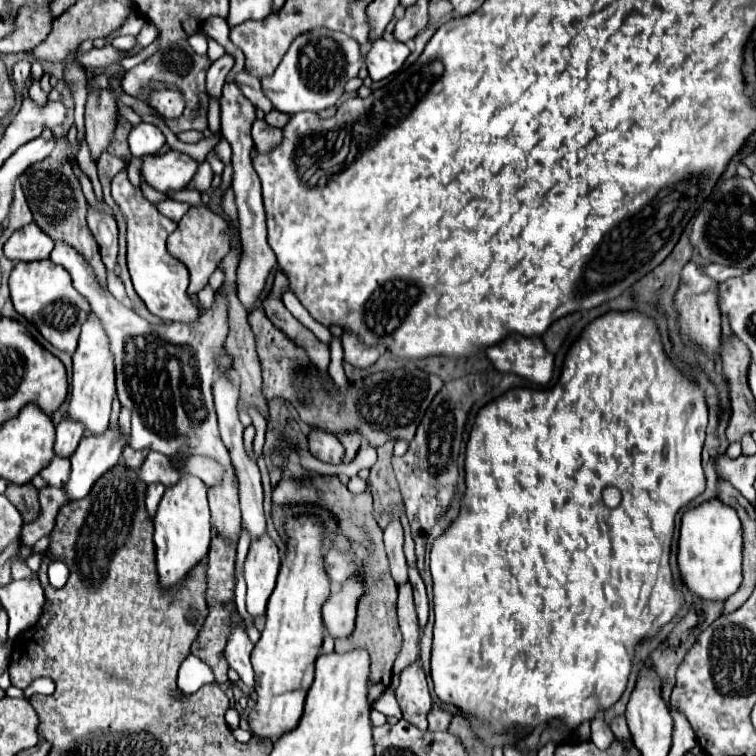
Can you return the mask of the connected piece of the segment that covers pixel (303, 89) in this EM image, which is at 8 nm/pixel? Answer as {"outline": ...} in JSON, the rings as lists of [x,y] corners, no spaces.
{"outline":[[[319,27],[299,35],[291,43],[275,73],[261,79],[261,87],[273,107],[281,113],[293,115],[299,111],[323,111],[337,103],[337,99],[343,95],[347,79],[355,77],[359,69],[359,43],[355,43],[355,39],[347,37],[345,33]]]}

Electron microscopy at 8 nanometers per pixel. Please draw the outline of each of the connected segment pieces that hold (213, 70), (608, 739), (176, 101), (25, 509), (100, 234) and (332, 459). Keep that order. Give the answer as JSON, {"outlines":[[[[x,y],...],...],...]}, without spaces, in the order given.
{"outlines":[[[[223,55],[221,59],[217,59],[215,63],[211,63],[211,67],[207,69],[207,97],[209,99],[221,99],[221,89],[225,83],[227,73],[233,69],[233,57],[231,55]]],[[[597,715],[595,721],[591,721],[591,741],[595,743],[595,747],[599,747],[601,751],[607,751],[611,747],[611,743],[615,741],[615,735],[611,733],[611,729],[605,725],[603,717]]],[[[161,87],[153,91],[155,95],[151,95],[151,105],[163,115],[163,117],[179,117],[185,103],[181,93],[175,87]]],[[[31,483],[25,485],[7,485],[5,497],[19,509],[23,515],[23,521],[33,521],[39,513],[39,501],[37,501],[37,489]]],[[[89,205],[87,209],[87,225],[101,249],[103,263],[109,273],[115,273],[115,259],[117,259],[117,223],[109,213],[97,211]]],[[[315,429],[309,433],[309,451],[319,461],[325,461],[331,465],[343,463],[343,455],[345,455],[345,449],[339,443],[339,439],[333,433],[327,433],[321,429]]]]}

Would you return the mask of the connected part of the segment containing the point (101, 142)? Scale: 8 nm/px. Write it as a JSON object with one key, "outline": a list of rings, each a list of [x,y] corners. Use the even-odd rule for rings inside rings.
{"outline":[[[109,89],[101,93],[89,93],[85,109],[85,129],[93,161],[97,161],[99,155],[107,149],[117,125],[117,115],[117,101]]]}

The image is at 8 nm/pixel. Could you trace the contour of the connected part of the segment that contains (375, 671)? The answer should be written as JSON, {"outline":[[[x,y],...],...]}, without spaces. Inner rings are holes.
{"outline":[[[379,531],[379,537],[375,537],[371,533],[371,539],[375,543],[375,555],[367,565],[367,593],[361,597],[361,601],[357,605],[355,629],[349,637],[335,641],[337,653],[345,653],[355,647],[365,647],[369,651],[369,655],[371,655],[371,683],[369,683],[371,701],[375,701],[391,685],[391,667],[393,667],[393,661],[395,661],[397,653],[401,651],[401,643],[403,643],[401,631],[397,625],[397,611],[395,611],[397,587],[389,575],[389,563],[387,563],[387,555],[383,551],[381,535],[383,535],[383,531]]]}

